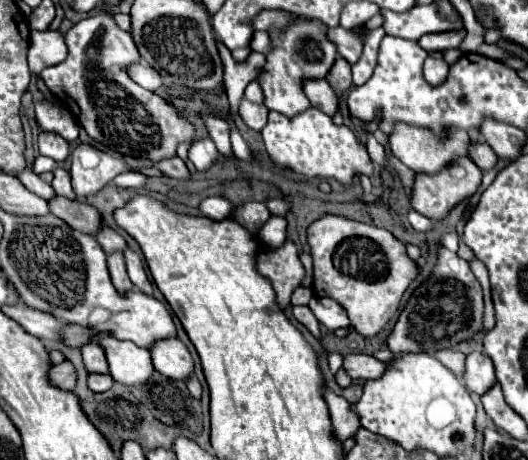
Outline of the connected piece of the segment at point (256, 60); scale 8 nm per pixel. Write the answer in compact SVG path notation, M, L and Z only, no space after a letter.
M216 39L216 43L218 43L220 59L224 65L224 85L226 85L226 93L228 93L228 101L230 101L230 119L234 121L234 117L238 115L240 99L244 95L244 87L256 79L256 73L260 67L264 67L266 57L262 53L252 51L246 61L236 63L232 59L230 51L220 43L220 39Z

